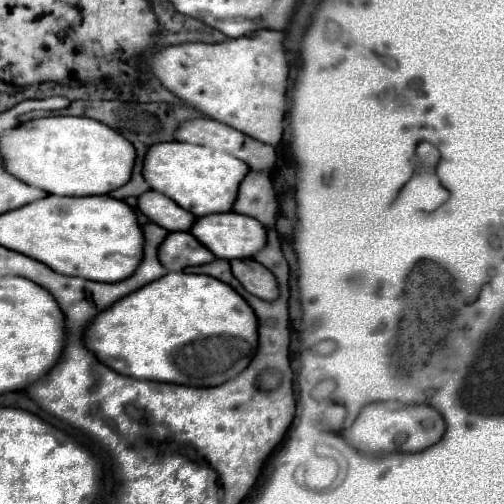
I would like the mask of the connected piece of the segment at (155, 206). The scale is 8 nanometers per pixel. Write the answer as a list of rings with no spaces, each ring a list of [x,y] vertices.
[[[145,191],[137,199],[137,207],[143,215],[167,231],[189,231],[195,221],[189,211],[183,211],[169,197],[155,191]]]

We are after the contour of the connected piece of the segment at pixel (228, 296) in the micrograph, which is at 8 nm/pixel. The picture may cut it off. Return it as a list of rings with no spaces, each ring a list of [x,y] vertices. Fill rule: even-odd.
[[[167,273],[161,279],[157,279],[155,283],[141,287],[139,291],[133,291],[133,295],[123,297],[119,301],[115,301],[111,307],[103,309],[85,329],[85,347],[95,353],[95,357],[99,361],[103,361],[103,365],[111,367],[113,371],[127,375],[127,377],[135,377],[135,379],[149,379],[149,381],[165,381],[165,383],[179,383],[179,385],[193,385],[193,387],[213,387],[213,385],[221,385],[227,379],[239,375],[251,361],[251,357],[255,355],[257,349],[257,317],[253,313],[253,309],[247,305],[247,301],[235,293],[227,283],[209,277],[209,275],[189,275],[189,273]]]

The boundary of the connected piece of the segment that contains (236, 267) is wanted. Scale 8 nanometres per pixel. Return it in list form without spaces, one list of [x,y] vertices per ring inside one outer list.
[[[233,259],[231,271],[233,271],[235,279],[239,279],[239,283],[251,295],[255,295],[263,301],[277,299],[277,295],[279,295],[277,281],[275,281],[273,273],[267,267],[263,267],[261,263],[257,263],[253,259]]]

